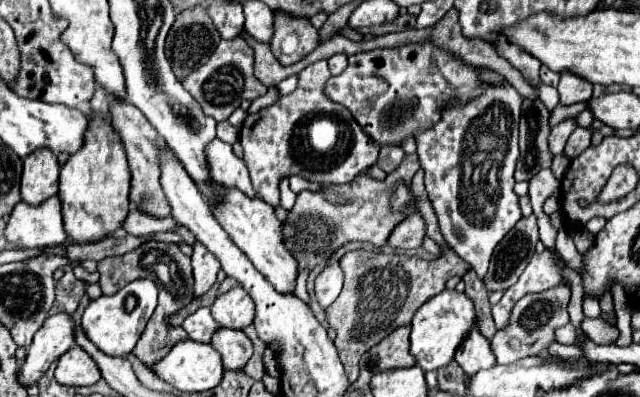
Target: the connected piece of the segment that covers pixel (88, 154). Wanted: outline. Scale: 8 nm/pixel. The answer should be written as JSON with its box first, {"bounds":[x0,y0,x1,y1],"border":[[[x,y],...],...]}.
{"bounds":[59,115,131,243],"border":[[[103,115],[91,117],[83,149],[67,159],[59,177],[59,199],[67,237],[75,243],[95,243],[121,229],[129,213],[129,183],[131,171],[119,135],[105,123]]]}

